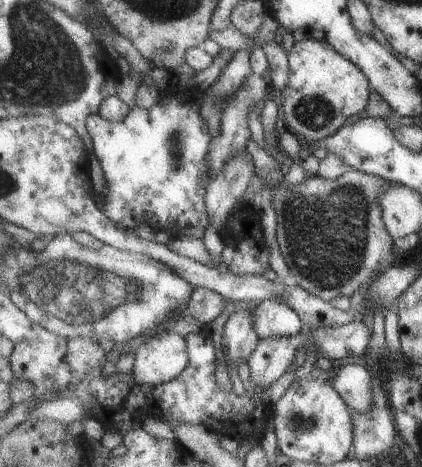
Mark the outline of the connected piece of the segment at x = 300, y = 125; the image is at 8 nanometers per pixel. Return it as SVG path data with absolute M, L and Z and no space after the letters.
M309 38L295 43L289 53L289 58L291 80L282 92L282 97L285 99L282 105L286 119L284 128L292 131L299 139L307 140L307 142L327 139L352 121L355 115L359 115L359 112L368 110L367 104L370 103L373 91L369 78L357 64L339 53L325 38L322 40Z

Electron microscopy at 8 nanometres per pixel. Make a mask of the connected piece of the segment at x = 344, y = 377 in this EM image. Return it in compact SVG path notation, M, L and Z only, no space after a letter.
M347 364L331 375L337 392L350 409L367 412L373 408L373 376L363 364Z

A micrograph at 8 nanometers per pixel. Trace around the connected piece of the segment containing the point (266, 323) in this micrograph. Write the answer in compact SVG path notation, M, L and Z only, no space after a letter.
M263 300L254 310L260 339L269 336L297 336L303 328L299 312L281 300Z

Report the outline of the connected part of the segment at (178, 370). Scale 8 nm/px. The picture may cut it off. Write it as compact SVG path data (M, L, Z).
M165 331L145 342L136 350L133 378L139 386L161 384L175 380L190 364L189 346L185 337Z

